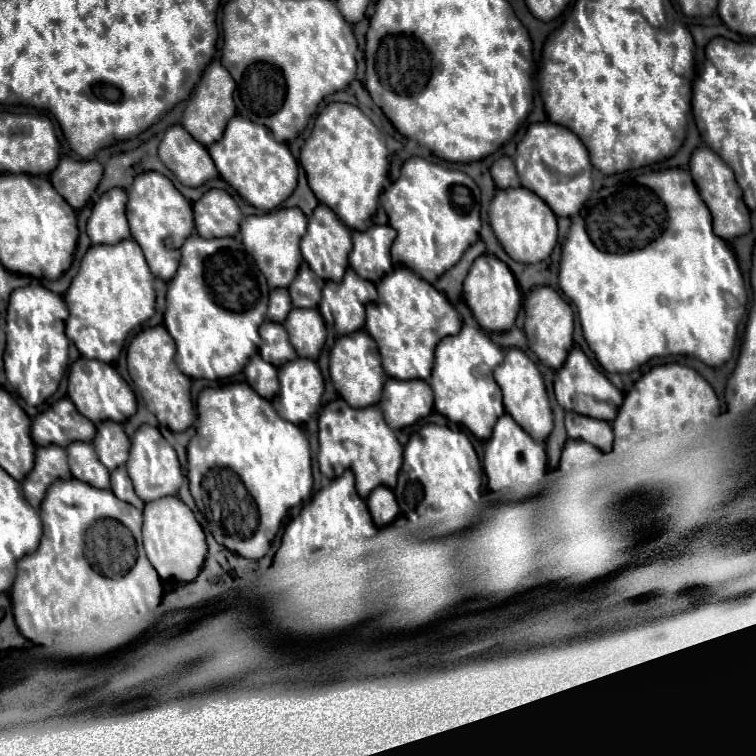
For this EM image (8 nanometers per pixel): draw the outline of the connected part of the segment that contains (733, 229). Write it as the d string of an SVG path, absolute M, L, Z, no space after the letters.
M700 146L692 152L690 174L694 178L694 184L696 184L702 200L706 202L706 206L712 212L714 234L726 242L734 240L736 236L746 234L751 228L750 211L743 201L742 190L736 184L736 178L734 178L734 172L730 170L730 166L724 164L724 160L716 152L712 152L708 146Z

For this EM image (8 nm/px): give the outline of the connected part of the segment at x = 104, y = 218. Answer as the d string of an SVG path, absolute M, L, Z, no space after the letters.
M112 188L100 196L88 218L88 236L92 244L118 244L118 240L130 238L130 228L126 222L126 192L122 188Z

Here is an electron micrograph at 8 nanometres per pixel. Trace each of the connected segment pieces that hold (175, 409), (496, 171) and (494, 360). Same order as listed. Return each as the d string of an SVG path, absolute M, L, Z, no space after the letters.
M164 326L148 327L136 334L127 349L127 365L130 378L146 402L146 408L160 418L172 432L184 432L197 418L196 409L191 398L192 380L184 376L176 362L176 344Z
M508 156L498 158L492 164L490 172L492 172L492 178L494 178L498 188L518 188L520 186L520 178L518 178L518 172L516 172L516 166Z
M464 324L454 336L446 336L436 346L436 362L428 380L434 392L434 408L454 424L462 424L476 438L488 440L496 420L504 414L502 392L492 370L502 364L504 352L476 324Z

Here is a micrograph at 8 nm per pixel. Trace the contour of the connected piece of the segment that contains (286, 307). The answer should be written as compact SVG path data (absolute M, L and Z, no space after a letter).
M276 288L276 290L270 292L270 304L268 304L266 318L282 324L282 320L286 320L286 316L288 316L290 308L292 308L292 304L290 304L288 290L286 288Z

